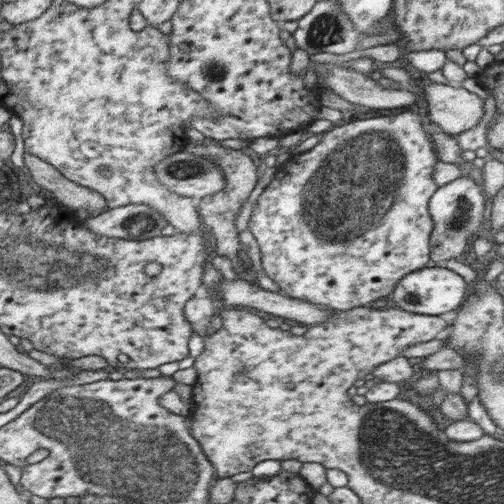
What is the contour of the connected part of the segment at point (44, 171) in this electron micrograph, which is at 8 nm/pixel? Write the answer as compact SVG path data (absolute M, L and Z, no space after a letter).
M29 152L23 154L23 160L34 182L42 189L50 191L61 206L74 212L87 208L93 216L108 208L106 198L102 194L68 180L55 165L48 164Z

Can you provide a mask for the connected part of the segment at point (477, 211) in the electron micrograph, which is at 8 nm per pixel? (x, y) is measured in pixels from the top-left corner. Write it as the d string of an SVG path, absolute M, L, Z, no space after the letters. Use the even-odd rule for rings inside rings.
M459 177L457 180L448 182L445 186L439 186L436 193L430 198L428 210L433 220L431 232L430 258L437 266L444 266L447 260L458 259L464 254L468 240L477 238L484 218L484 196L482 188L468 177Z

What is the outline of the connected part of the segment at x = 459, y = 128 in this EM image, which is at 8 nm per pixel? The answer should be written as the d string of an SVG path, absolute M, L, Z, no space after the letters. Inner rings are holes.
M430 84L424 88L429 118L445 134L458 136L474 129L484 117L484 100L457 84Z

